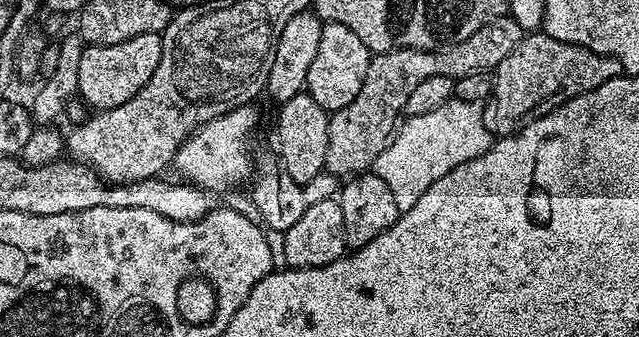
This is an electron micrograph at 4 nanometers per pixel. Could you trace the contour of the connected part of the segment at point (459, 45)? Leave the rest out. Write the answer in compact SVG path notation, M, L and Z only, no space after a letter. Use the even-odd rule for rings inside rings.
M507 16L492 20L484 28L472 32L472 36L467 42L455 42L453 46L439 49L437 52L432 50L390 50L387 54L373 55L370 59L368 76L364 76L364 88L360 88L356 100L352 100L352 104L344 104L344 108L330 114L325 173L327 175L346 174L345 176L353 176L369 171L380 156L380 152L384 152L384 148L388 148L388 144L392 144L394 135L398 133L408 104L408 96L412 96L416 84L420 84L428 76L436 76L437 74L443 74L457 80L470 73L493 72L498 69L504 56L508 56L508 52L512 52L512 48L516 48L516 44L520 44L523 37L524 31L520 24L512 17Z

